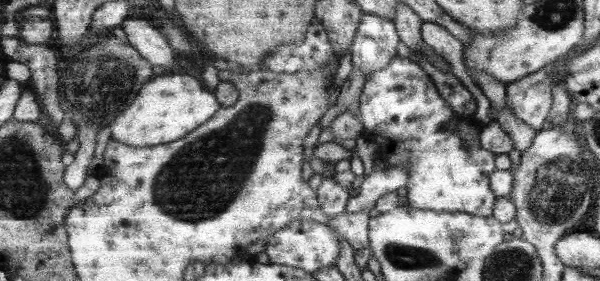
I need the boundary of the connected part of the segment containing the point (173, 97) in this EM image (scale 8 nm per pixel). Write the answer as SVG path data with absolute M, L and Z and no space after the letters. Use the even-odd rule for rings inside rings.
M183 72L165 73L142 87L140 97L115 117L108 132L111 138L132 147L156 147L186 137L212 119L221 107L215 92L204 87L196 77Z

